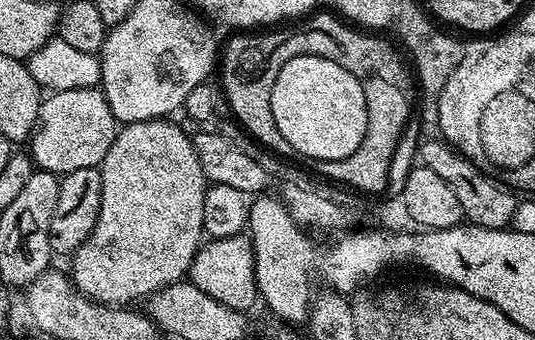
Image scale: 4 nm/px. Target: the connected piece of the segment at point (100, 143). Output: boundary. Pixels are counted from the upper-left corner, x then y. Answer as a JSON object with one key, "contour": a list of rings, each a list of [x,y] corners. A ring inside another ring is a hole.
{"contour":[[[98,87],[50,93],[41,103],[38,126],[29,140],[29,154],[40,171],[64,176],[73,170],[98,167],[118,132],[117,121],[106,93]]]}

